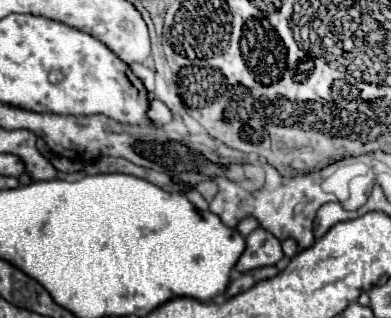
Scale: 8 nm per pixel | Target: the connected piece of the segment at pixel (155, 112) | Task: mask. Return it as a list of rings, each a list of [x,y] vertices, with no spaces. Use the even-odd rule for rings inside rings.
[[[148,94],[148,96],[150,96],[150,110],[148,110],[148,116],[152,118],[152,122],[154,122],[156,126],[170,122],[170,120],[172,120],[170,110],[168,110],[162,102],[158,102],[152,94]]]

